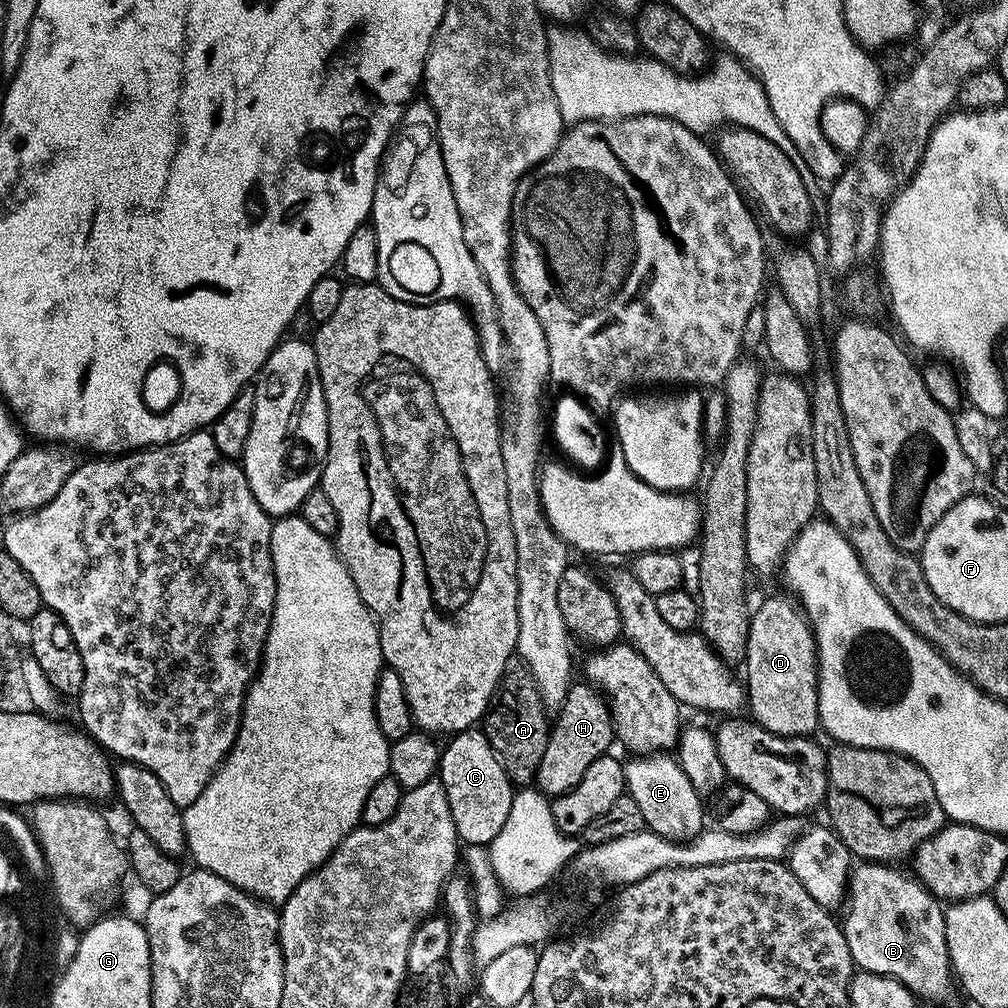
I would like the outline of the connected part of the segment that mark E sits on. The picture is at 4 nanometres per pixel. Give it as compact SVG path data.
M668 754L637 755L624 764L627 795L638 802L647 831L657 832L666 840L687 842L705 831L704 804L701 793L680 769L679 759Z

